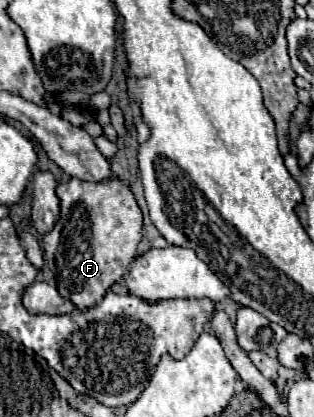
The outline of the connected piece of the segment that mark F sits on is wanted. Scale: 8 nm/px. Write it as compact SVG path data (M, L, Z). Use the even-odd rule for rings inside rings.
M119 176L107 178L103 182L87 182L79 178L71 178L69 182L57 184L57 196L61 200L61 216L55 222L55 228L43 236L43 254L45 262L57 278L57 288L61 296L69 298L77 308L91 308L99 298L105 296L111 284L119 282L125 270L131 266L137 256L137 244L143 238L143 216L133 190L127 180Z

